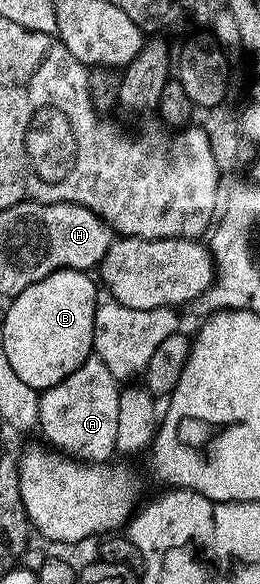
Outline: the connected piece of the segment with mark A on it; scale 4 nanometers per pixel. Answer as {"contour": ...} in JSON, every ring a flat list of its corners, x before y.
{"contour":[[91,356,58,385,39,395,38,428,53,449,82,462,107,463,115,453,120,386,103,360]]}

